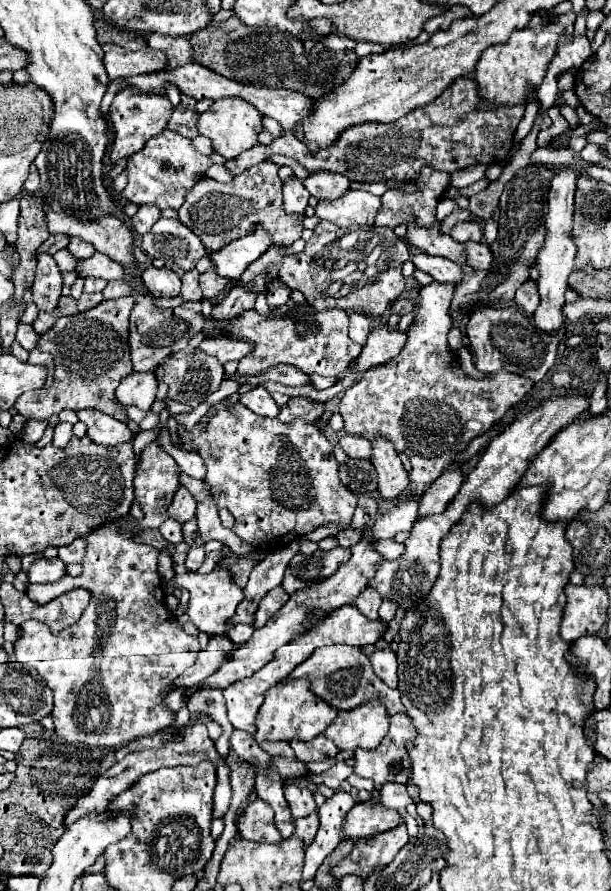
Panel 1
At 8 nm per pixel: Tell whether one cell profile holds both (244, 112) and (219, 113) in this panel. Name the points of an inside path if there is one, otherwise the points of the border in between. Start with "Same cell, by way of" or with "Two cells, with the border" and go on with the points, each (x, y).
Same cell, by way of (231, 111)

